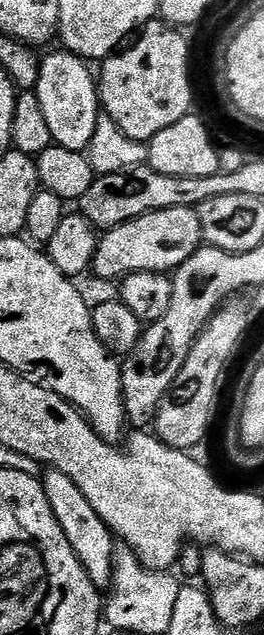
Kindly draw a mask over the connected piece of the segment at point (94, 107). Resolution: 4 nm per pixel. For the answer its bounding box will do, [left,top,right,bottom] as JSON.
[36,51,103,153]

